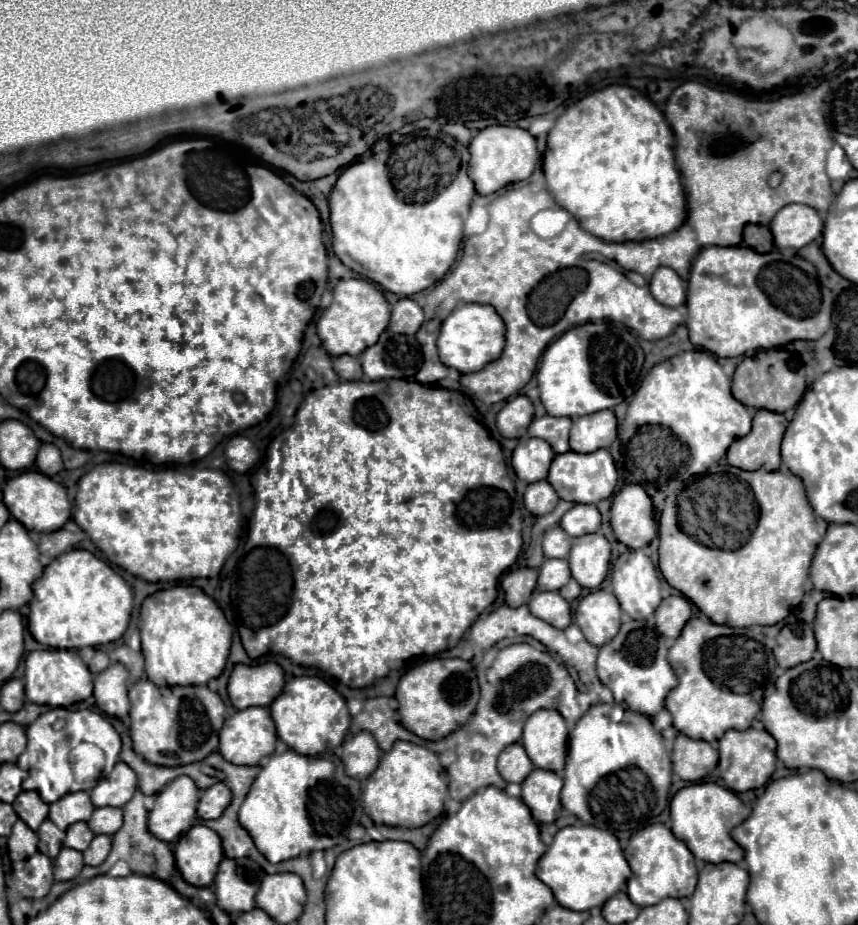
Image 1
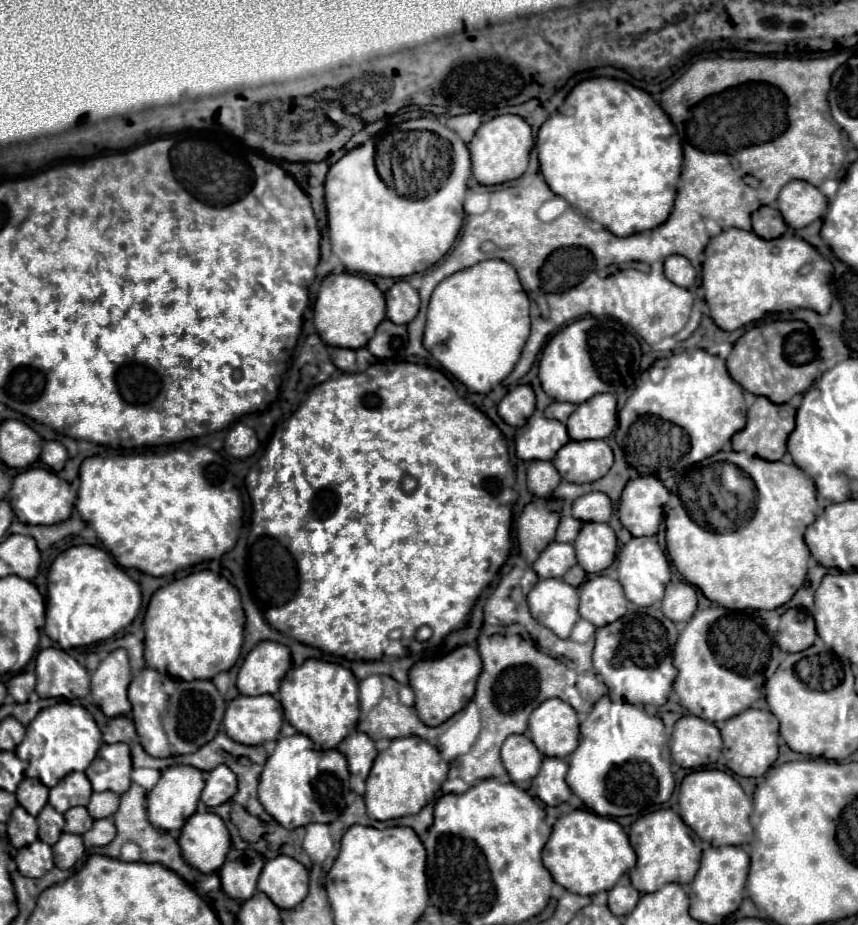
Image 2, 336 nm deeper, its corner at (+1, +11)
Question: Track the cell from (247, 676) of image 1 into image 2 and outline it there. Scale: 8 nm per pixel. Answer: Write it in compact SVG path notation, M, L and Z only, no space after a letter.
M259 642L243 660L237 688L245 696L277 694L291 666L291 650L279 642Z

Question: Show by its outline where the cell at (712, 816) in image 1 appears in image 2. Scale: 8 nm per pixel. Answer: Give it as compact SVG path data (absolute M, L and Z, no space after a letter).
M697 770L683 778L679 788L679 814L683 822L705 842L713 846L723 844L747 844L753 840L753 828L749 816L753 810L753 798L743 792L739 782L721 770Z

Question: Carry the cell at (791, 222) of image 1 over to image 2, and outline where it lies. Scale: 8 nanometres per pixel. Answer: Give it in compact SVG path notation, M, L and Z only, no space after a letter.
M791 180L779 192L777 208L783 214L785 222L791 228L799 230L823 216L823 212L827 210L827 198L823 196L823 192L817 186L813 186L809 182Z

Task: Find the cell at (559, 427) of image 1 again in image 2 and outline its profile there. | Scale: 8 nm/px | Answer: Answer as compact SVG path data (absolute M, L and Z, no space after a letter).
M553 402L551 406L545 408L545 416L547 418L555 418L559 422L567 422L567 418L571 416L571 412L575 410L577 406L571 406L569 402Z

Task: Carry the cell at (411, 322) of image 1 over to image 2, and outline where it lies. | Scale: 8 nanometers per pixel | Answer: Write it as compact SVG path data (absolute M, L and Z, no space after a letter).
M405 280L395 282L391 290L385 294L385 298L387 298L387 318L395 324L409 324L419 312L419 294Z

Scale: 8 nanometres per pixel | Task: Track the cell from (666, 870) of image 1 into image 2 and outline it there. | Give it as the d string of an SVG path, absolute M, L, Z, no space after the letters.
M661 808L635 820L629 832L629 840L637 856L635 868L629 872L629 876L631 884L641 894L657 892L669 882L689 884L691 878L695 878L695 870L699 870L701 858L701 840L671 808Z

